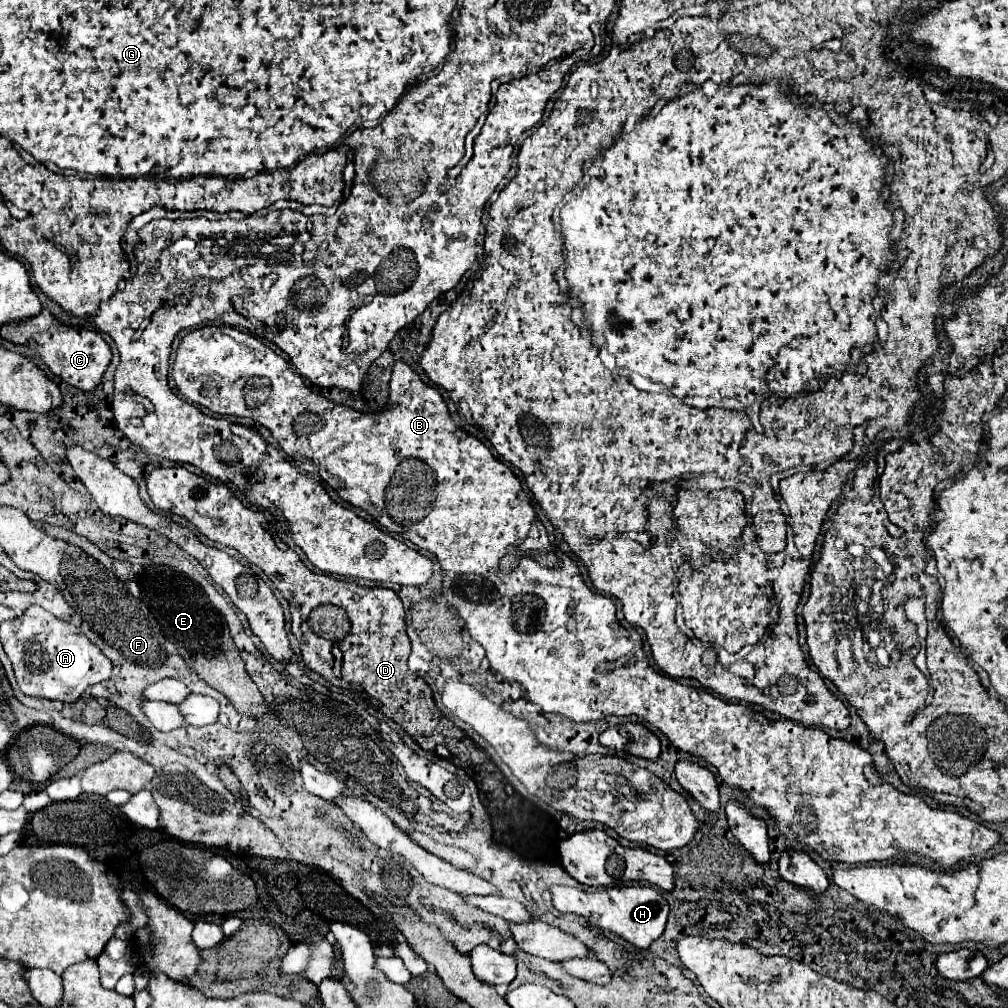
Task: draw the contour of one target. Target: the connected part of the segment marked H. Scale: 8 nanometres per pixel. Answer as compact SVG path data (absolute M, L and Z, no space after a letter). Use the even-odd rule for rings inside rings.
M552 885L550 891L552 891L554 907L560 913L582 915L588 919L590 925L610 931L614 935L620 935L622 939L630 941L638 949L648 947L654 939L658 939L662 935L668 913L670 913L670 905L668 905L664 893L660 893L654 887L646 887L646 885L606 887L606 889L598 889L598 891L582 891L582 889L568 887L568 885Z

